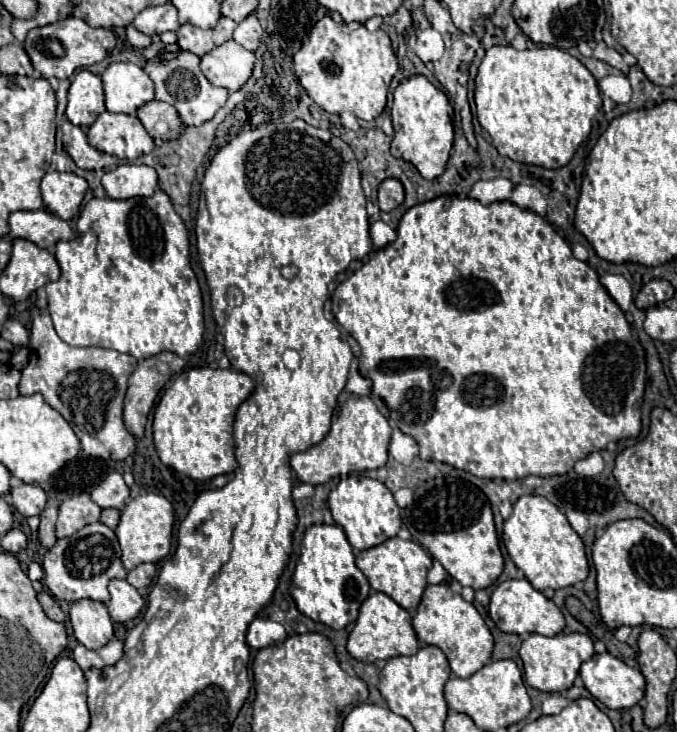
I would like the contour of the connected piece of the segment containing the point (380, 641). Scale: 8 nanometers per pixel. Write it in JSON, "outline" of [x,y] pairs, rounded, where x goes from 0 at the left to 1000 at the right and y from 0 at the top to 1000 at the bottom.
{"outline":[[[548,810],[530,832],[530,843],[513,876],[513,889],[518,892],[518,898],[524,898],[527,903],[554,906],[557,900],[578,900],[583,895],[613,895],[616,887],[619,876],[607,854],[607,840],[575,813]]]}

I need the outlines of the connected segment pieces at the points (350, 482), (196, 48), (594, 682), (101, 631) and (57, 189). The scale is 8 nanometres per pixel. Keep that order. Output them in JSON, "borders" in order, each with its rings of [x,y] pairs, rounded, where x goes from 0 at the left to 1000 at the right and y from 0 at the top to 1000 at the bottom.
{"borders":[[[[524,649],[504,654],[501,663],[486,673],[486,695],[495,714],[507,720],[518,747],[524,750],[548,750],[563,745],[566,739],[583,734],[592,720],[592,698],[581,682],[581,673],[557,654]]],[[[326,23],[318,37],[294,40],[285,34],[267,34],[264,40],[264,64],[300,78],[306,70],[329,61],[344,51],[347,29],[338,23]]],[[[903,892],[876,895],[870,903],[864,903],[858,908],[858,925],[861,925],[861,933],[864,933],[867,944],[879,955],[885,955],[891,963],[897,963],[900,969],[929,969],[929,966],[941,963],[953,949],[950,919],[938,911],[929,911],[920,900],[914,900]]],[[[117,818],[105,824],[102,848],[108,854],[108,867],[129,887],[146,887],[167,870],[167,848],[158,829],[137,818]]],[[[72,234],[61,247],[61,269],[69,288],[102,302],[117,294],[120,275],[129,261],[129,247],[111,236]]]]}

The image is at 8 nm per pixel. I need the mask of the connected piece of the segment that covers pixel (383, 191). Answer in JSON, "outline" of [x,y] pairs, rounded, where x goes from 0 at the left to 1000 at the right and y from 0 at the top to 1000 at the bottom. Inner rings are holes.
{"outline":[[[569,245],[560,253],[560,283],[563,288],[578,288],[595,277],[598,261],[589,245]]]}

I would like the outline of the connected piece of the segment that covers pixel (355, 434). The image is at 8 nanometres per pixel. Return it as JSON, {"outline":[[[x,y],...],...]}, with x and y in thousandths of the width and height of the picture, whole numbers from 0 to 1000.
{"outline":[[[507,540],[504,561],[498,561],[486,594],[465,611],[436,619],[430,638],[448,660],[474,663],[498,649],[516,649],[539,641],[560,641],[572,633],[572,608],[578,600],[578,581],[572,570],[557,559],[548,542],[516,542]]]}

